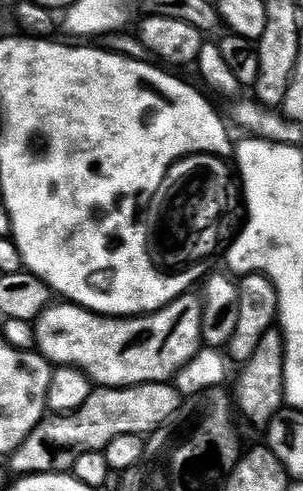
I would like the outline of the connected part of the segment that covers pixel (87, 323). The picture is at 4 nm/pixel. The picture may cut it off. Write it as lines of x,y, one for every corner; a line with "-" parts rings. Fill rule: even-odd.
186,293
166,307
136,317
96,315
85,307
68,301
50,305
35,320
36,350
57,367
78,367
98,388
137,387
141,383
164,383
172,380
186,367
203,347
201,338
201,300
196,294

